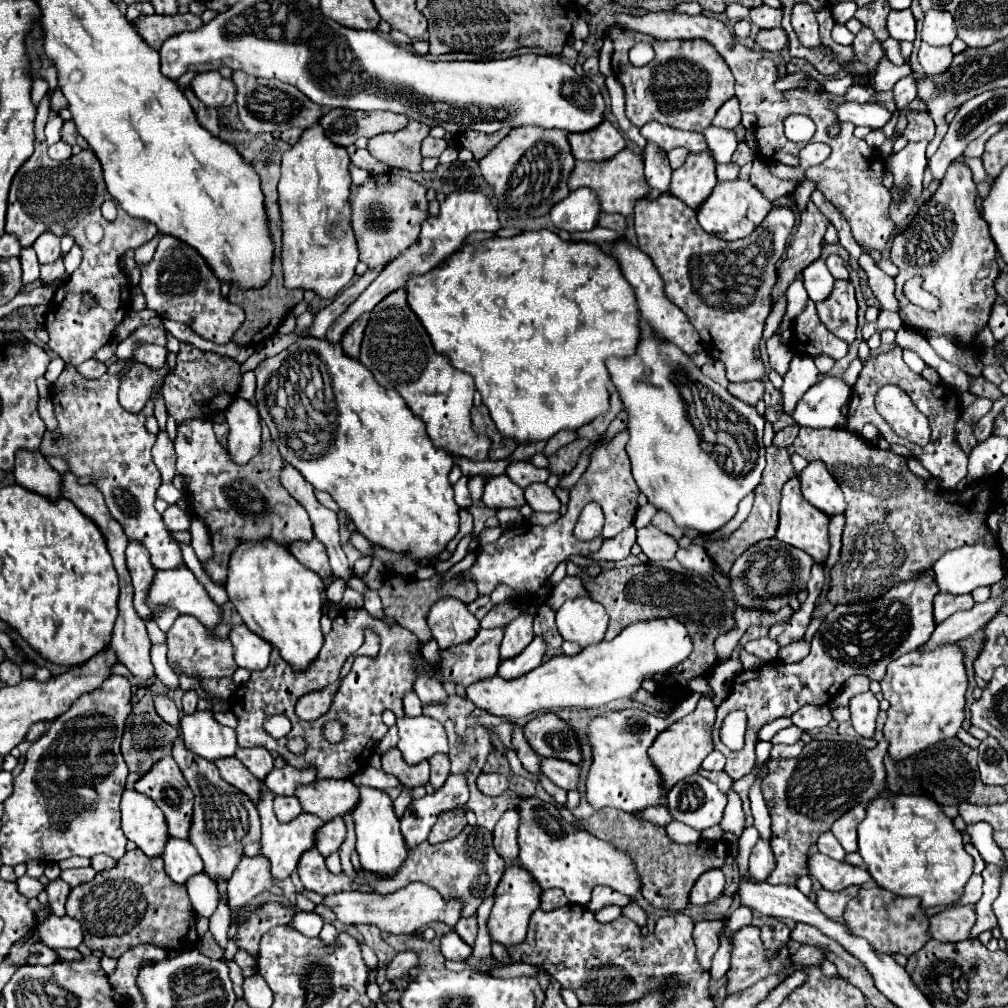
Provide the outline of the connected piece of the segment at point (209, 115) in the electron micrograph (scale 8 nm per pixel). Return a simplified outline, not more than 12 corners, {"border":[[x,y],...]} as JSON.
{"border":[[185,88],[187,100],[199,124],[213,136],[219,136],[217,108],[207,108]]}

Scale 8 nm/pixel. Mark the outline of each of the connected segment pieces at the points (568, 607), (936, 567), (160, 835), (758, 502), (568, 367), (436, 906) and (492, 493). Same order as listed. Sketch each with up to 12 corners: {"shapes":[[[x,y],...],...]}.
{"shapes":[[[591,598],[557,610],[563,640],[579,646],[603,640],[609,616]],[[995,548],[951,550],[933,564],[939,592],[969,594],[1001,580]],[[137,790],[121,796],[121,828],[147,856],[161,856],[167,824]],[[767,448],[767,466],[747,520],[705,548],[719,570],[751,544],[775,536],[783,484],[793,478],[785,448]],[[551,230],[411,276],[503,438],[609,410],[635,288]],[[413,882],[393,894],[335,892],[323,898],[343,924],[411,934],[459,902]],[[507,474],[487,478],[487,508],[521,508],[525,490]]]}

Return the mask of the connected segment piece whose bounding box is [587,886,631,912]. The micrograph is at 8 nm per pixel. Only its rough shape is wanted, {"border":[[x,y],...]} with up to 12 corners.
{"border":[[605,886],[593,890],[587,908],[599,912],[611,904],[625,906],[629,896]]}

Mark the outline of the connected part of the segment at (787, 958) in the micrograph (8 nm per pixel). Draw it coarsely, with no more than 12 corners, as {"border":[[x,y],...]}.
{"border":[[753,924],[731,934],[727,994],[793,968],[789,948],[767,956]]}

